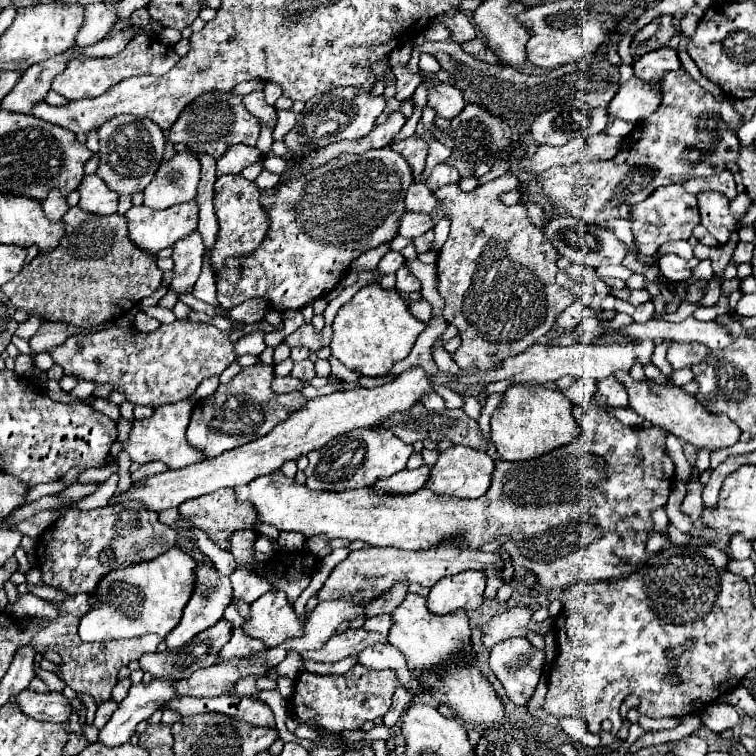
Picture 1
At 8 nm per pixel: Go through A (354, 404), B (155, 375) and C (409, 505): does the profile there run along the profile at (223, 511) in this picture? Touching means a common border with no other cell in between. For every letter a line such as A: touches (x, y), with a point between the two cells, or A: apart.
A: touches (206, 494)
B: apart
C: touches (246, 501)

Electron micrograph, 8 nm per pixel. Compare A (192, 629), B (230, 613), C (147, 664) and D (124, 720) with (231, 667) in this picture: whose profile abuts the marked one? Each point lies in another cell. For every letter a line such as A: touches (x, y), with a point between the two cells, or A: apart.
A: apart
B: apart
C: touches (195, 671)
D: touches (176, 690)

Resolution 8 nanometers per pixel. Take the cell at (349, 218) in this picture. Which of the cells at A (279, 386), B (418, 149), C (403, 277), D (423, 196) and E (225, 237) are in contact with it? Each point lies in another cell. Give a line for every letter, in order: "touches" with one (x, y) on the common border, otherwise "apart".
A: apart
B: touches (405, 161)
C: apart
D: touches (405, 197)
E: touches (262, 240)

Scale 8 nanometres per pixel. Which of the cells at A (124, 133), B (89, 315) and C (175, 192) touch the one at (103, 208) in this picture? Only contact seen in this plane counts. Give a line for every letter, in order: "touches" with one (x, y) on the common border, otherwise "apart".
A: touches (106, 184)
B: touches (94, 212)
C: apart

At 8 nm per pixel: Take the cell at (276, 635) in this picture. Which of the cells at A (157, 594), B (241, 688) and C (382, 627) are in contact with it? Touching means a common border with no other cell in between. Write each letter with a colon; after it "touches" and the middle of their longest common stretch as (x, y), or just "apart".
A: apart
B: apart
C: apart

